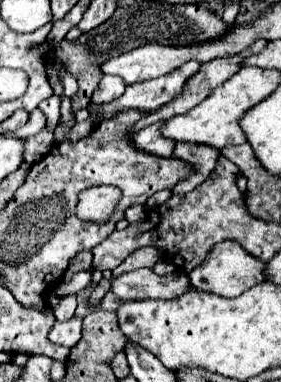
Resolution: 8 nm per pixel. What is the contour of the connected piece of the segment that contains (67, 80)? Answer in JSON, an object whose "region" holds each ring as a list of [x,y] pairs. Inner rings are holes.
{"region":[[[63,66],[61,67],[61,73],[59,73],[59,76],[61,77],[61,81],[63,83],[63,87],[65,90],[64,95],[66,97],[72,97],[78,89],[78,85],[75,77],[67,73]]]}

